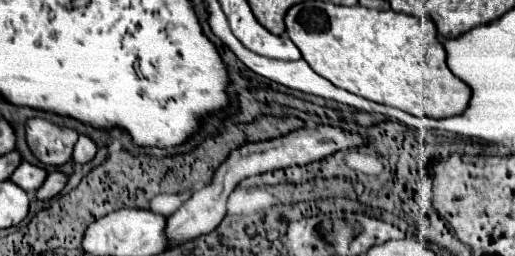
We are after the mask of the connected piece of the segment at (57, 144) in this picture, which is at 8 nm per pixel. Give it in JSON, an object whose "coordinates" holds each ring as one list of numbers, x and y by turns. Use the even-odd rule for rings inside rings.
{"coordinates":[[40,117,26,123,26,143,32,155,46,167,62,167,66,161,70,161,76,139,76,131,56,127]]}

